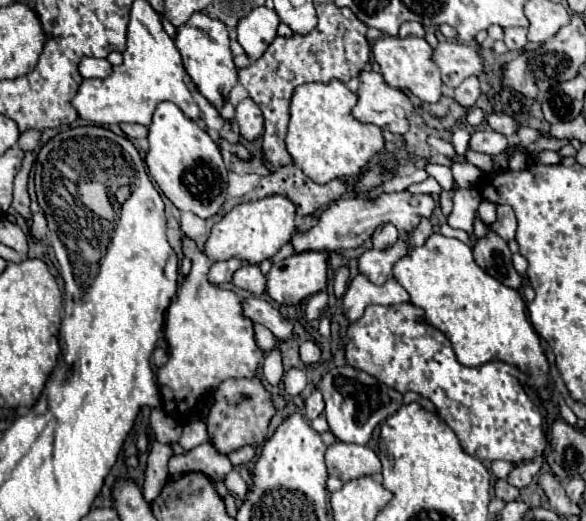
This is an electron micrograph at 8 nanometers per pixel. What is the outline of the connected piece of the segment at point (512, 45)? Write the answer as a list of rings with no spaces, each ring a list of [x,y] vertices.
[[[505,28],[505,44],[509,50],[521,50],[527,44],[527,28]]]

